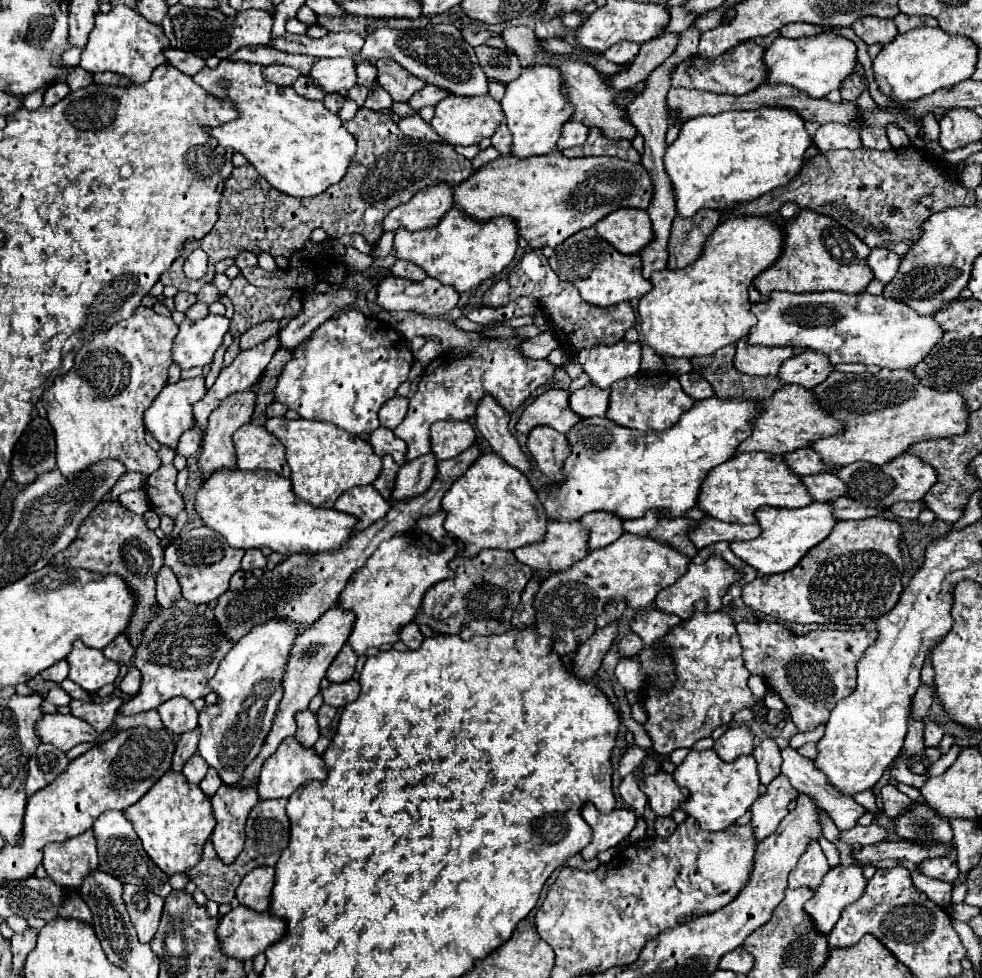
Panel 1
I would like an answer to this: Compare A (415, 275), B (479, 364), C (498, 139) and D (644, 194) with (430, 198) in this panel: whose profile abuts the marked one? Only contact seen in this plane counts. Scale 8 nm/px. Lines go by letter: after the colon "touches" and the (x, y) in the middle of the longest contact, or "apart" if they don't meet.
A: apart
B: apart
C: apart
D: touches (452, 196)

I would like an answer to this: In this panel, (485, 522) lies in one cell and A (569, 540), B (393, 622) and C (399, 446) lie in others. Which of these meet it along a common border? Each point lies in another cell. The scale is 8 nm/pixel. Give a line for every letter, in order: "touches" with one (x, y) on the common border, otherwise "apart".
A: touches (534, 541)
B: touches (443, 524)
C: apart

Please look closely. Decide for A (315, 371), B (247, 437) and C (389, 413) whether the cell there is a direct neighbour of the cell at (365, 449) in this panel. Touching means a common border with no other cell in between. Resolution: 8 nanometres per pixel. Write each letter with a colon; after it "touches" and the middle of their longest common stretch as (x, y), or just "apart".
A: touches (331, 423)
B: touches (280, 442)
C: apart

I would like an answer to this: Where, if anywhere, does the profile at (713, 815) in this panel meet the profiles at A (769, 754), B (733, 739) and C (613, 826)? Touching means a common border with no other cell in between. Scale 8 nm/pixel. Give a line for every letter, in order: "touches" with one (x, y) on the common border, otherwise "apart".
A: touches (756, 767)
B: touches (728, 761)
C: apart

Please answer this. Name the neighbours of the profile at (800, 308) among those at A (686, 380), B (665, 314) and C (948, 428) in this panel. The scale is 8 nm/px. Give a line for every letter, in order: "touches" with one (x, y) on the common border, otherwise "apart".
A: apart
B: touches (754, 316)
C: touches (895, 368)

